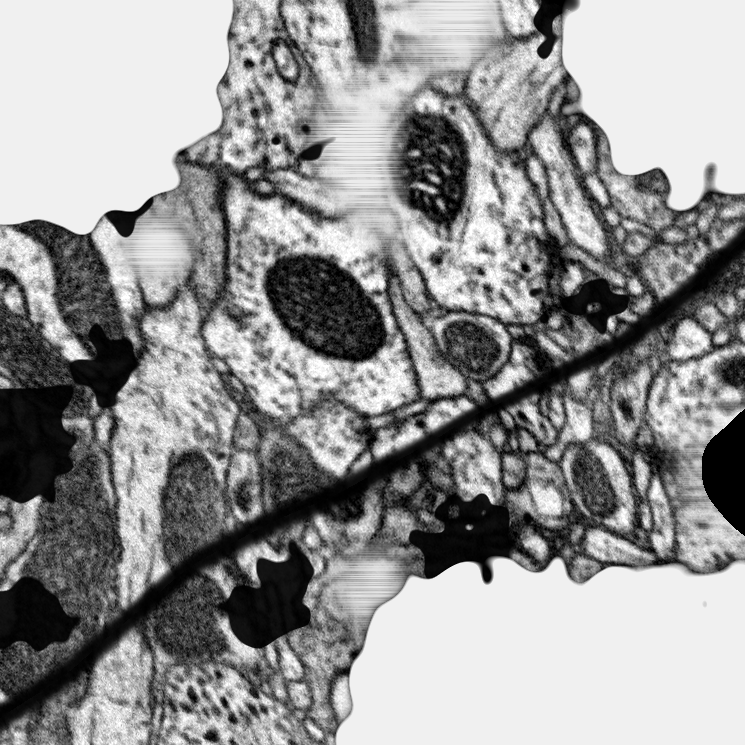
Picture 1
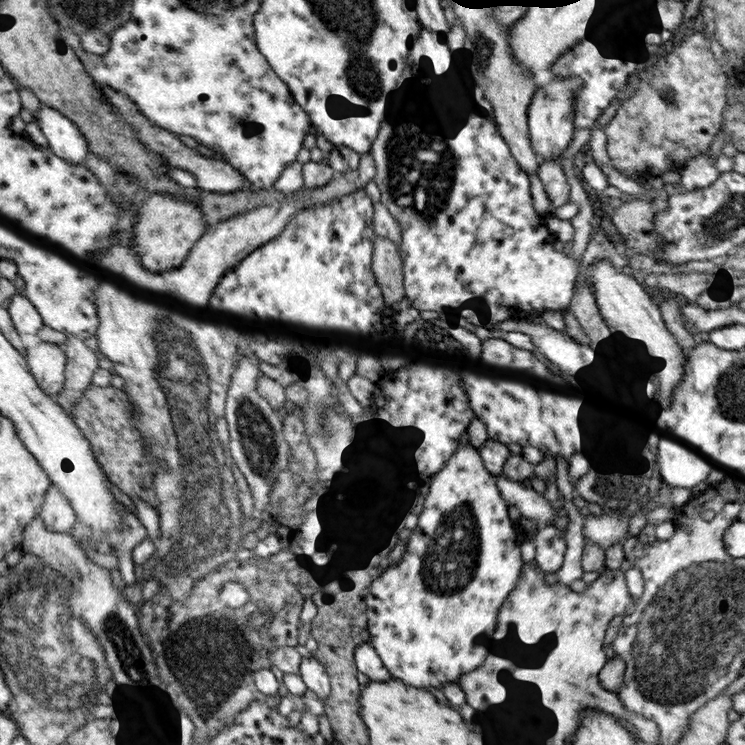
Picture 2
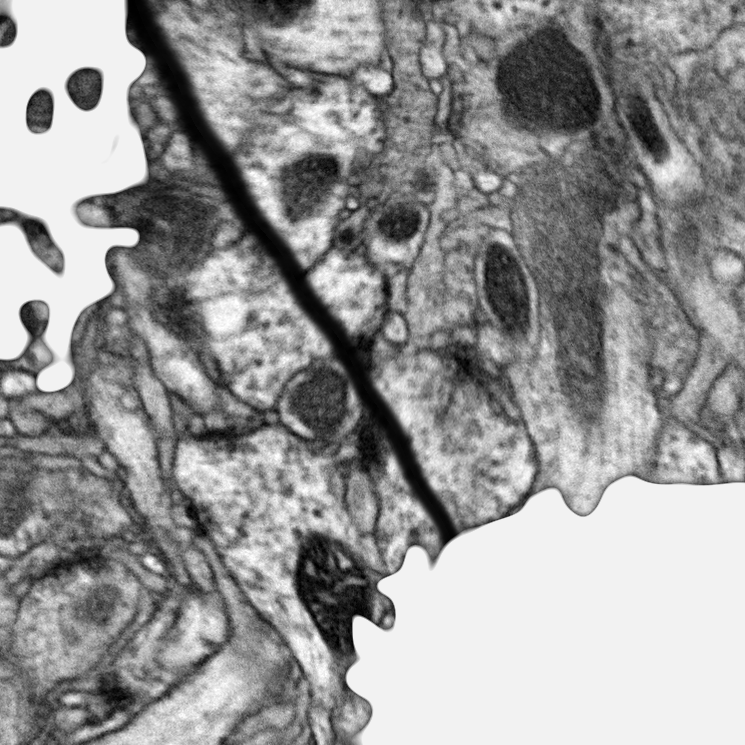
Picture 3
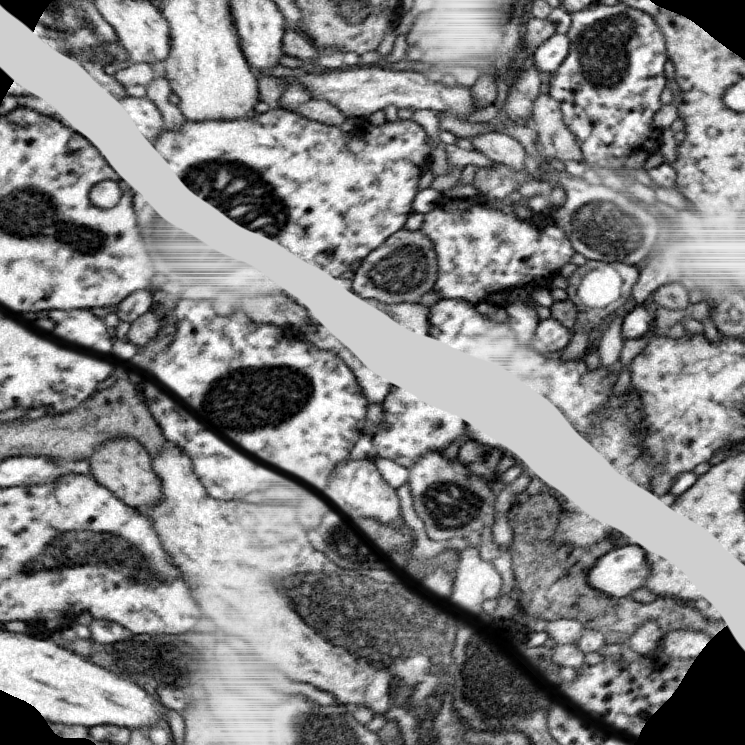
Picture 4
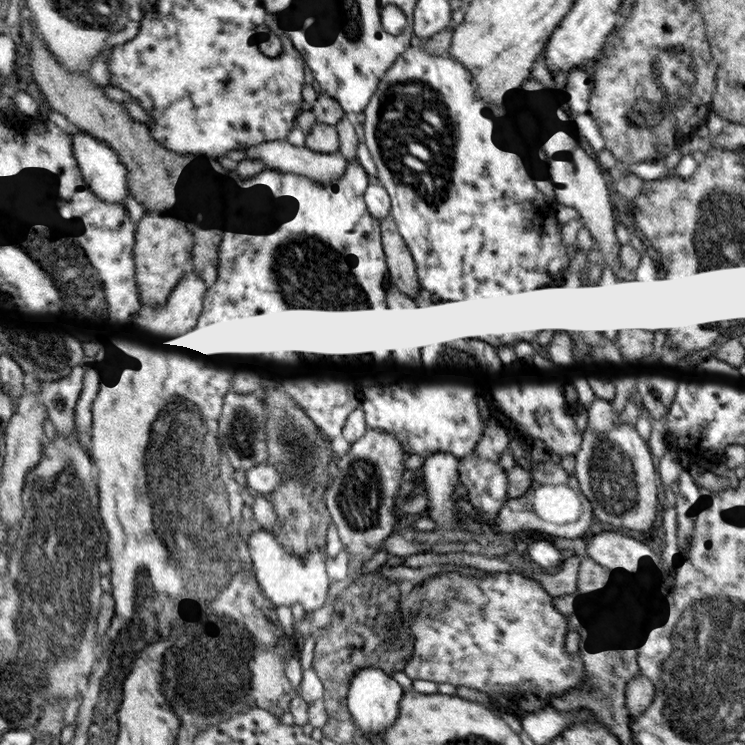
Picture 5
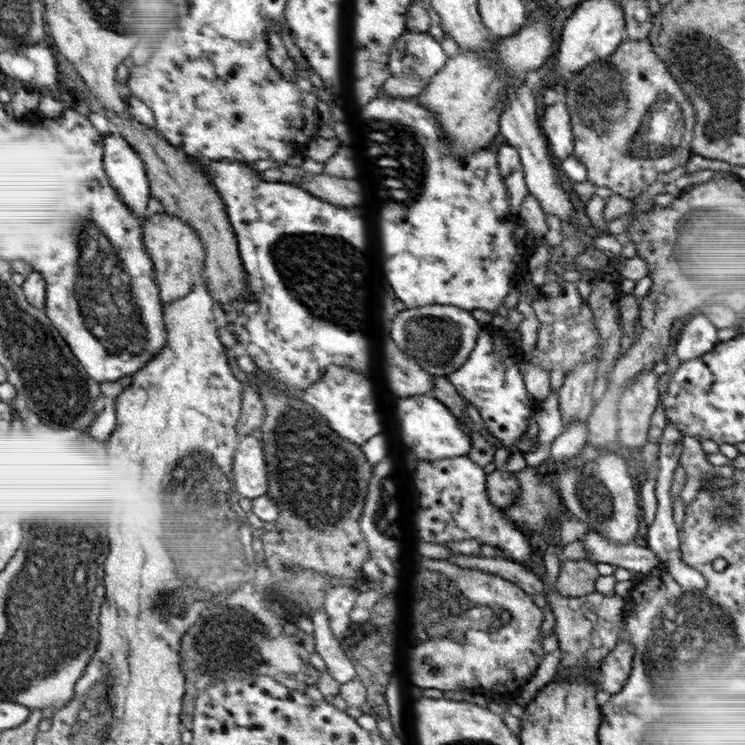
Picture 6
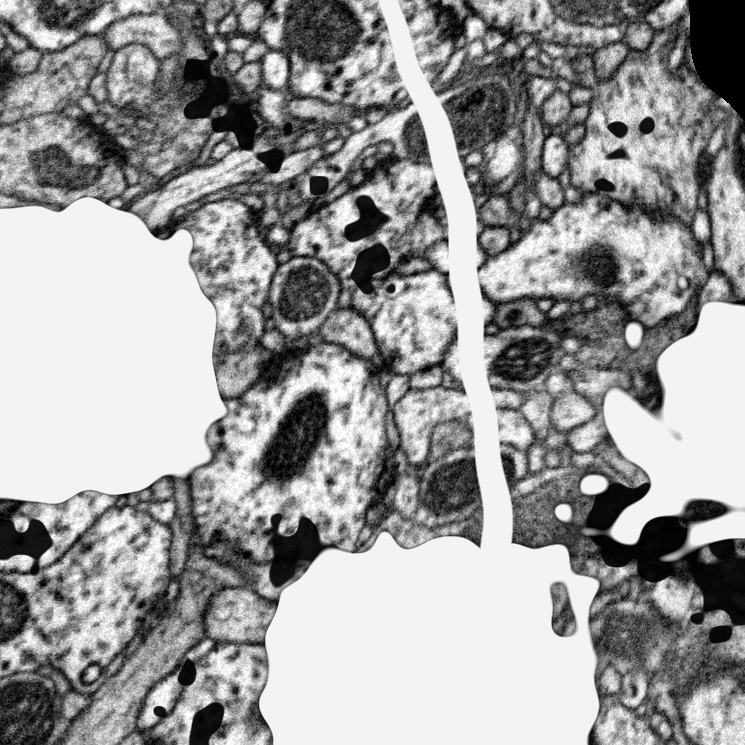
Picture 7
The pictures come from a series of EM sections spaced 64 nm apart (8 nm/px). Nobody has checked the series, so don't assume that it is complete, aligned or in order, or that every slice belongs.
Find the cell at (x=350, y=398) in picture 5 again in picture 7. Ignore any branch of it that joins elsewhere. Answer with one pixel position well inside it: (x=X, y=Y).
(x=416, y=414)

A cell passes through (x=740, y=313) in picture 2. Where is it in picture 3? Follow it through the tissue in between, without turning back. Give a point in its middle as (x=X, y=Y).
(x=54, y=403)

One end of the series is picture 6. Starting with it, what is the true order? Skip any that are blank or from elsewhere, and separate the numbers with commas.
6, 1, 5, 4, 7, 3, 2

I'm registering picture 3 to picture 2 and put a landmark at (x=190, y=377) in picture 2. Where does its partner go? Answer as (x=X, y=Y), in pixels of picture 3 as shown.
(x=575, y=378)

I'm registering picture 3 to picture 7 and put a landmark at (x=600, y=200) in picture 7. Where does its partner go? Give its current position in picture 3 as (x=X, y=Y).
(x=248, y=163)

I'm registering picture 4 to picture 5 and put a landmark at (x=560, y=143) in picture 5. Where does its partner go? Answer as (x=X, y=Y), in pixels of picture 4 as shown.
(x=326, y=90)

